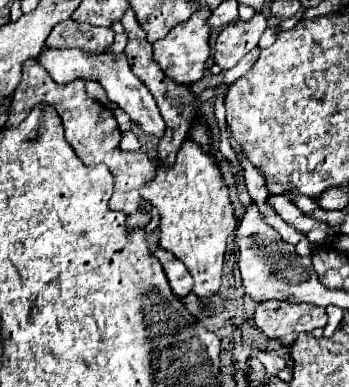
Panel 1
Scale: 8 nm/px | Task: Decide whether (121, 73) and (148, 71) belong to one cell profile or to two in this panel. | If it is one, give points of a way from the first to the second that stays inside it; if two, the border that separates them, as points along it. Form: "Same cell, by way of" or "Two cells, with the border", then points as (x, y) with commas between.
Two cells, with the border (124, 52), (132, 71), (148, 87), (162, 114), (166, 130), (162, 138), (160, 138)

